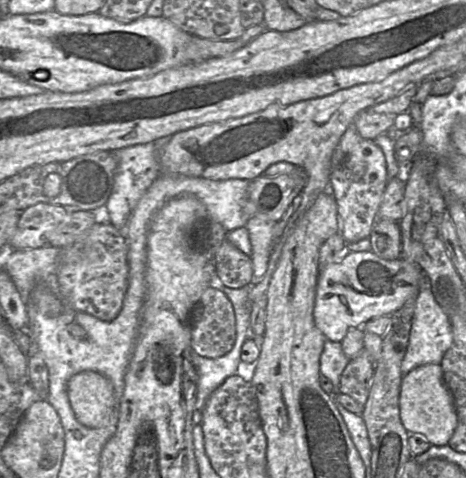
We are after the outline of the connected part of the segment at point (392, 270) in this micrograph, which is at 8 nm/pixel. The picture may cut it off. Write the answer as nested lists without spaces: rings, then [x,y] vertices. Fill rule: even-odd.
[[[347,251],[338,262],[331,262],[319,272],[314,322],[327,340],[342,342],[350,328],[361,327],[373,317],[391,316],[414,294],[418,294],[422,269],[402,257],[383,259],[372,251]]]

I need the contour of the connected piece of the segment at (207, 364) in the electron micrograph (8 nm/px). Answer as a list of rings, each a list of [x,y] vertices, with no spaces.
[[[247,338],[235,341],[232,350],[218,358],[206,358],[198,355],[194,350],[189,352],[197,374],[197,398],[195,410],[204,408],[210,395],[230,376],[236,375],[241,362],[242,346]]]

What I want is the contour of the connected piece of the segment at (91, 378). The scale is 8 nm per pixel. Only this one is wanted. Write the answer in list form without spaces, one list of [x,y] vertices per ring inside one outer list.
[[[81,371],[71,376],[67,394],[76,419],[98,429],[109,423],[116,398],[111,381],[98,372]]]

